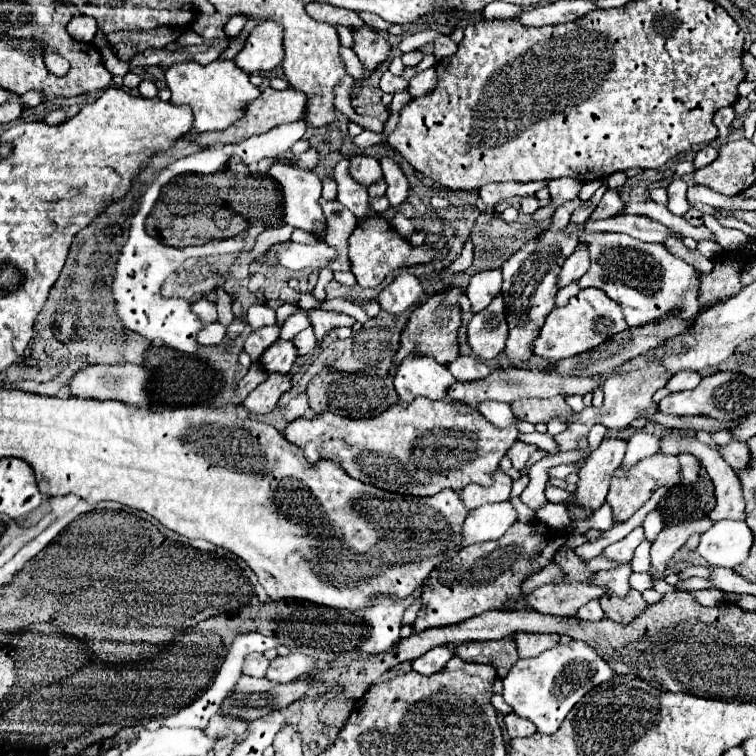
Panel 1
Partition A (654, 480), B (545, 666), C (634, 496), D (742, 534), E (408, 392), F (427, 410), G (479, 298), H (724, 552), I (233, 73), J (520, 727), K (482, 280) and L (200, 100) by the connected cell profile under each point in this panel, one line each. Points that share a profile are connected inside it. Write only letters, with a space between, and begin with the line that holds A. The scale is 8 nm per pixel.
A C
B
D H
E
F
G K
I L
J

